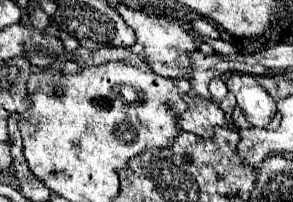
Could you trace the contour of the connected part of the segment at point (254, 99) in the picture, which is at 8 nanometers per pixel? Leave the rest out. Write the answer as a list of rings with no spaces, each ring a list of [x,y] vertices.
[[[235,73],[227,79],[229,91],[235,93],[237,105],[251,125],[267,127],[277,113],[273,97],[255,81],[255,77],[245,73]]]

